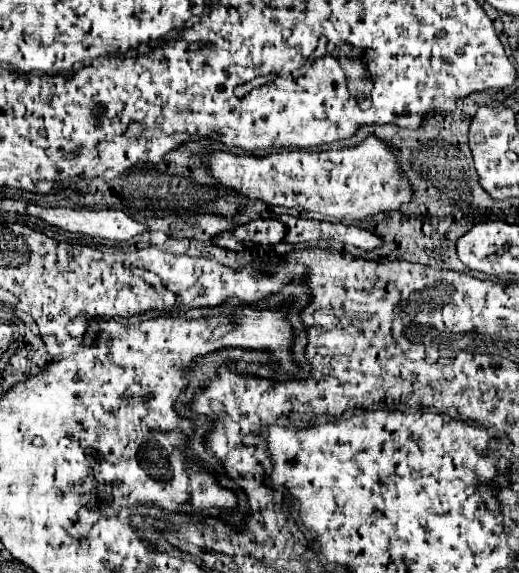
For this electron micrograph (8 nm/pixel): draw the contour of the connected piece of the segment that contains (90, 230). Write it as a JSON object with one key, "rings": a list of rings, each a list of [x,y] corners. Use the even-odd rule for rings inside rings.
{"rings":[[[28,205],[28,215],[40,217],[42,221],[72,233],[84,233],[90,237],[104,237],[126,241],[138,233],[144,233],[146,227],[132,221],[126,213],[106,209],[106,211],[90,211],[90,209],[64,209],[64,207],[36,207]]]}

